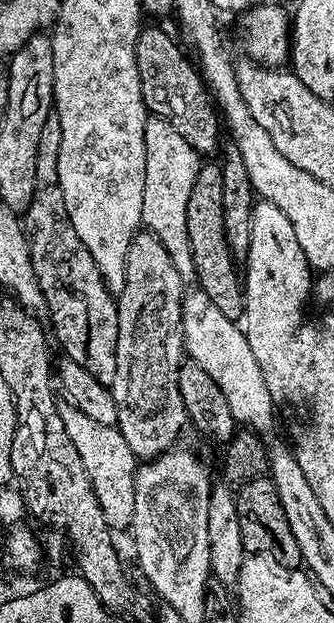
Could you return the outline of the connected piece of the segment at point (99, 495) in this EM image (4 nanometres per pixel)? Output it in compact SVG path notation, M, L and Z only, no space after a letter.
M69 400L58 402L60 419L64 419L64 431L68 431L68 439L76 451L80 451L80 459L84 463L84 471L88 471L88 479L92 479L92 491L96 491L96 499L100 499L100 511L104 511L104 519L108 519L111 530L129 530L134 524L134 473L140 461L128 447L128 439L115 426L104 426L90 419L84 411L80 411Z

